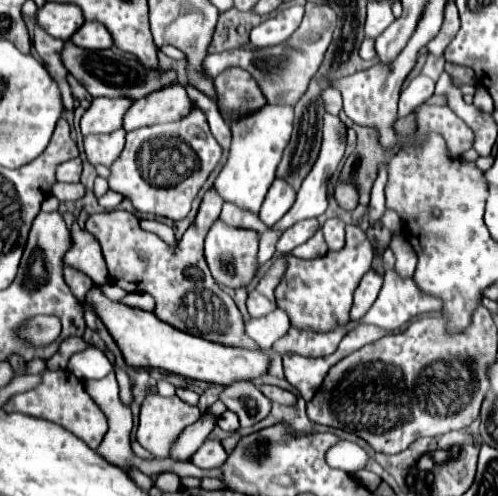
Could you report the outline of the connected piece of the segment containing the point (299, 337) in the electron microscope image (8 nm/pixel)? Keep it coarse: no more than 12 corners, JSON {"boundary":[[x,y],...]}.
{"boundary":[[354,322],[328,334],[290,330],[272,347],[284,356],[320,358],[336,352]]}

